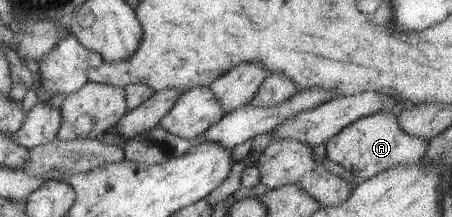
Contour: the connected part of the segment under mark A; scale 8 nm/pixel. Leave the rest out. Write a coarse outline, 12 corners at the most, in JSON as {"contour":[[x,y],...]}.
{"contour":[[397,115],[357,119],[325,144],[326,158],[366,180],[422,163],[428,143]]}

